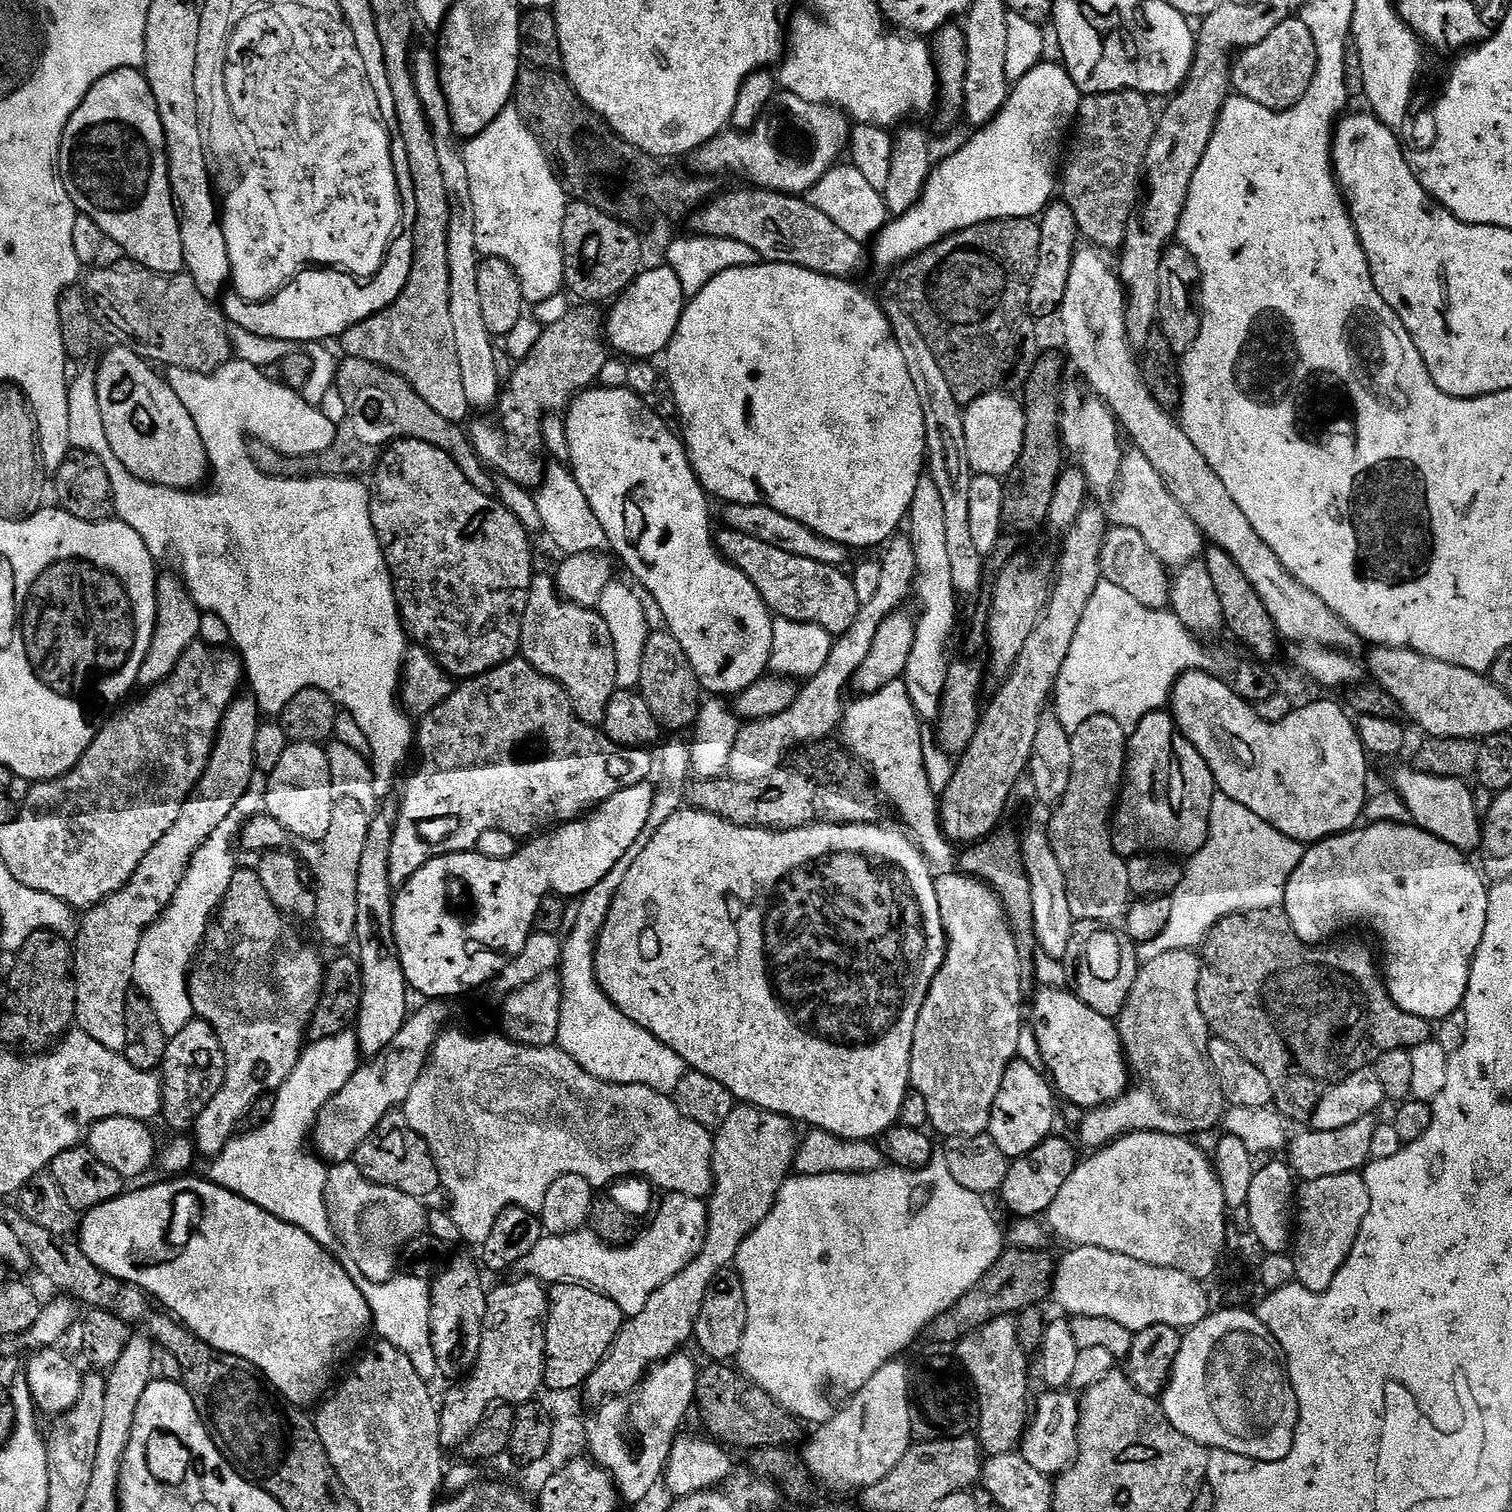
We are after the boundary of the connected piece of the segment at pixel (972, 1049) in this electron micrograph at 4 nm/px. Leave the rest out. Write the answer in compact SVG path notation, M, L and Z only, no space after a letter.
M957 870L937 875L936 889L948 949L938 974L934 974L934 982L930 982L926 1002L922 1002L918 1026L914 1026L910 1084L916 1094L926 1098L933 1133L941 1132L944 1138L982 1136L988 1131L1002 1078L1019 1053L1016 1051L1020 1048L1020 951L1008 925L1004 903L988 885Z

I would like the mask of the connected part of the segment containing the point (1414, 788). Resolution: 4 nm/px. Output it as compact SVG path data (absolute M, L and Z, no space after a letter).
M1408 766L1397 772L1394 791L1404 799L1412 815L1411 823L1426 830L1460 852L1472 854L1479 849L1482 813L1475 808L1473 789L1465 781L1426 775Z

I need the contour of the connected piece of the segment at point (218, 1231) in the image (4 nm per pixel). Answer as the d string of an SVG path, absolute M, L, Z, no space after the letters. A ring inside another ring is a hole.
M184 1174L179 1178L164 1178L168 1180L162 1181L161 1184L152 1184L149 1188L140 1188L137 1192L132 1192L132 1190L125 1191L124 1195L114 1198L110 1202L100 1204L97 1208L89 1208L87 1212L83 1213L82 1219L79 1221L78 1243L81 1250L86 1254L86 1258L90 1258L90 1262L94 1262L94 1266L98 1266L106 1274L110 1274L114 1278L123 1280L125 1284L133 1284L134 1287L142 1289L142 1291L149 1297L154 1298L155 1303L159 1305L165 1313L171 1314L177 1321L182 1322L185 1328L188 1328L194 1335L196 1335L197 1338L199 1338L199 1340L206 1342L214 1350L225 1352L226 1354L234 1354L238 1358L242 1358L246 1362L250 1362L259 1372L264 1373L265 1378L272 1383L272 1387L275 1388L285 1400L288 1400L301 1410L311 1409L311 1404L314 1403L313 1405L315 1405L317 1401L321 1399L320 1392L325 1391L324 1393L327 1393L329 1389L333 1387L334 1381L337 1379L336 1367L338 1367L339 1364L347 1358L348 1351L350 1351L351 1348L358 1347L360 1339L362 1339L367 1332L370 1332L370 1329L373 1327L372 1311L366 1302L366 1298L362 1296L362 1291L358 1290L358 1286L356 1286L351 1280L350 1274L346 1272L335 1257L333 1257L327 1249L323 1248L322 1245L316 1242L310 1234L306 1234L306 1231L299 1229L298 1226L291 1225L290 1222L280 1220L275 1217L274 1214L267 1213L262 1207L256 1206L254 1202L250 1202L246 1198L242 1198L238 1194L234 1194L230 1190L226 1190L222 1186L212 1183L211 1179L203 1178L204 1180L199 1180L198 1177L192 1175L193 1174Z

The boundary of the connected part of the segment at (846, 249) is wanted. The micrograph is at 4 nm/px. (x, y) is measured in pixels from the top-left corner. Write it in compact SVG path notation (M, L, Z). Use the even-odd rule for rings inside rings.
M744 188L742 192L730 192L715 197L694 212L690 218L695 233L708 237L730 238L731 241L745 243L754 250L765 263L796 265L812 272L847 279L864 264L865 245L852 239L836 226L826 214L810 205L805 199L787 196L769 189Z

